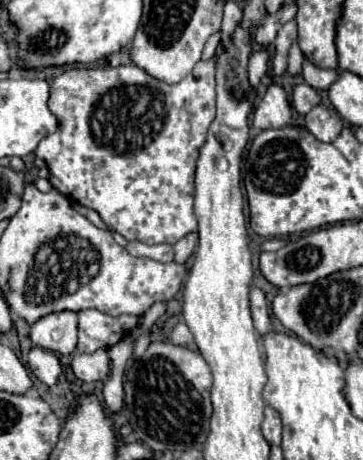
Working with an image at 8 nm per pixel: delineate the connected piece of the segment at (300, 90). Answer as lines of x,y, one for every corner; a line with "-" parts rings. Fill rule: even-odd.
307,83
295,85
295,89
293,89
293,97
291,97
291,99
293,99
293,107
295,107
295,111
301,113
301,115
309,113
309,109
313,109
315,105
321,103
319,93
317,93
311,85
307,85

